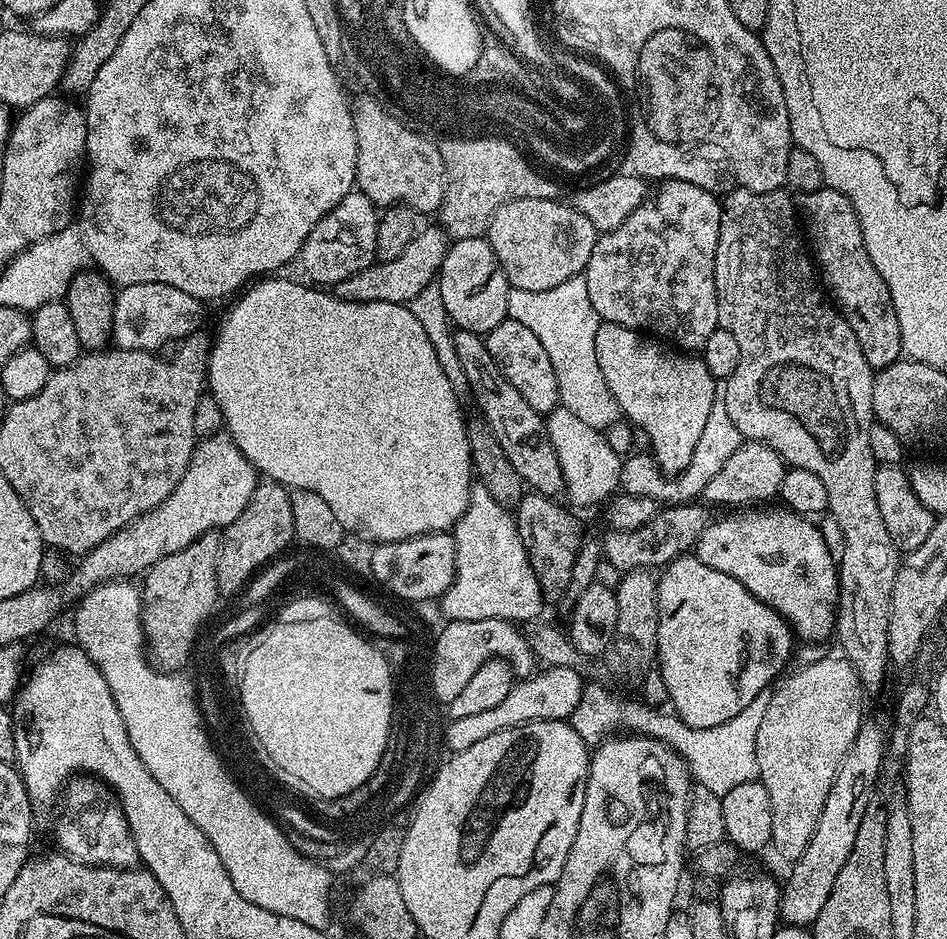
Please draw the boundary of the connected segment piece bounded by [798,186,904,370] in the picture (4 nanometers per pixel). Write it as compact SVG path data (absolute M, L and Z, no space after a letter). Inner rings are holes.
M827 186L805 192L798 200L798 216L802 221L819 279L850 330L854 330L858 346L862 346L862 358L866 358L866 362L874 370L890 366L901 359L904 347L898 314L894 314L894 302L890 298L886 282L882 282L882 274L874 270L874 262L870 262L866 254L862 226L850 198Z

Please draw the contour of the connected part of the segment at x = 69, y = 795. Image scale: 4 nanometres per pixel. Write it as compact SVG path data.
M77 774L65 783L58 800L60 817L56 820L59 851L83 864L99 868L135 868L140 864L138 846L128 829L126 814L120 808L116 793L91 774Z

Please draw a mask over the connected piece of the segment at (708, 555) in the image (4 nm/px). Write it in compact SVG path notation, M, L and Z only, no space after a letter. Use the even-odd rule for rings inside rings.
M760 506L755 510L732 510L729 516L721 520L713 519L704 527L699 540L696 541L694 555L701 564L714 570L722 570L722 574L730 574L754 598L766 602L788 623L797 637L804 640L824 640L833 635L836 626L836 601L840 599L840 581L838 564L834 552L828 549L824 536L815 528L813 521L797 512L790 512L783 506Z

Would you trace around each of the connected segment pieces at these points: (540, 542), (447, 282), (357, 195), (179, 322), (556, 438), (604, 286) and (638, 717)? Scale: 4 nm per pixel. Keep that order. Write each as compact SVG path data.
M528 490L523 493L520 503L514 508L518 538L522 538L522 546L526 546L530 566L545 594L563 592L582 541L579 522L567 512L567 507L564 509L556 503L558 502L551 496Z
M484 236L458 240L449 247L438 273L438 283L448 319L457 329L487 334L494 330L494 326L509 319L507 298L510 285Z
M353 190L342 198L310 230L306 242L300 248L298 264L304 267L307 279L316 286L334 286L358 270L377 263L376 259L376 222L378 208L358 190Z
M138 282L137 284L125 284L115 293L114 320L112 322L111 343L117 348L126 350L138 350L139 352L156 352L163 344L171 340L183 341L197 331L200 320L200 311L206 308L205 301L194 298L190 294L182 294L174 286L165 286L163 282Z
M558 406L547 413L546 427L554 454L558 456L558 466L564 475L567 503L577 504L580 508L587 504L603 505L617 491L620 483L621 453L613 450L603 431L586 426L577 415L570 414L564 407Z
M665 180L657 188L660 189L645 198L617 228L597 235L596 245L583 270L590 303L601 321L663 338L680 350L700 350L720 323L714 262L722 204L717 193L702 190L690 182Z
M590 682L585 685L578 705L568 719L572 729L582 737L585 744L595 746L615 732L633 736L653 736L666 746L670 746L670 750L674 750L684 759L689 777L697 785L712 790L718 797L734 790L734 786L742 786L742 782L750 782L759 777L756 747L758 726L762 724L762 714L766 714L768 705L767 691L758 693L743 710L738 710L738 714L730 718L730 722L722 722L722 726L691 728L671 710L657 710L640 698L635 700L620 698L596 683L600 682Z

